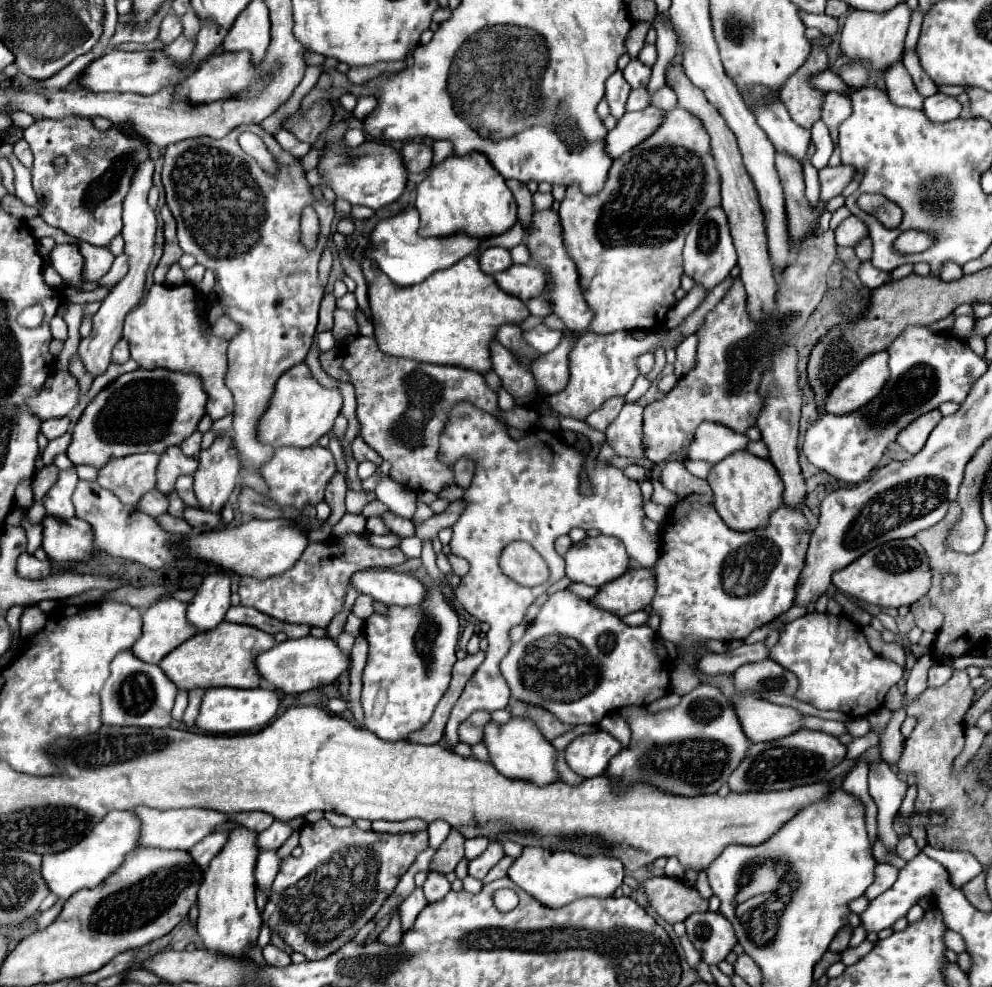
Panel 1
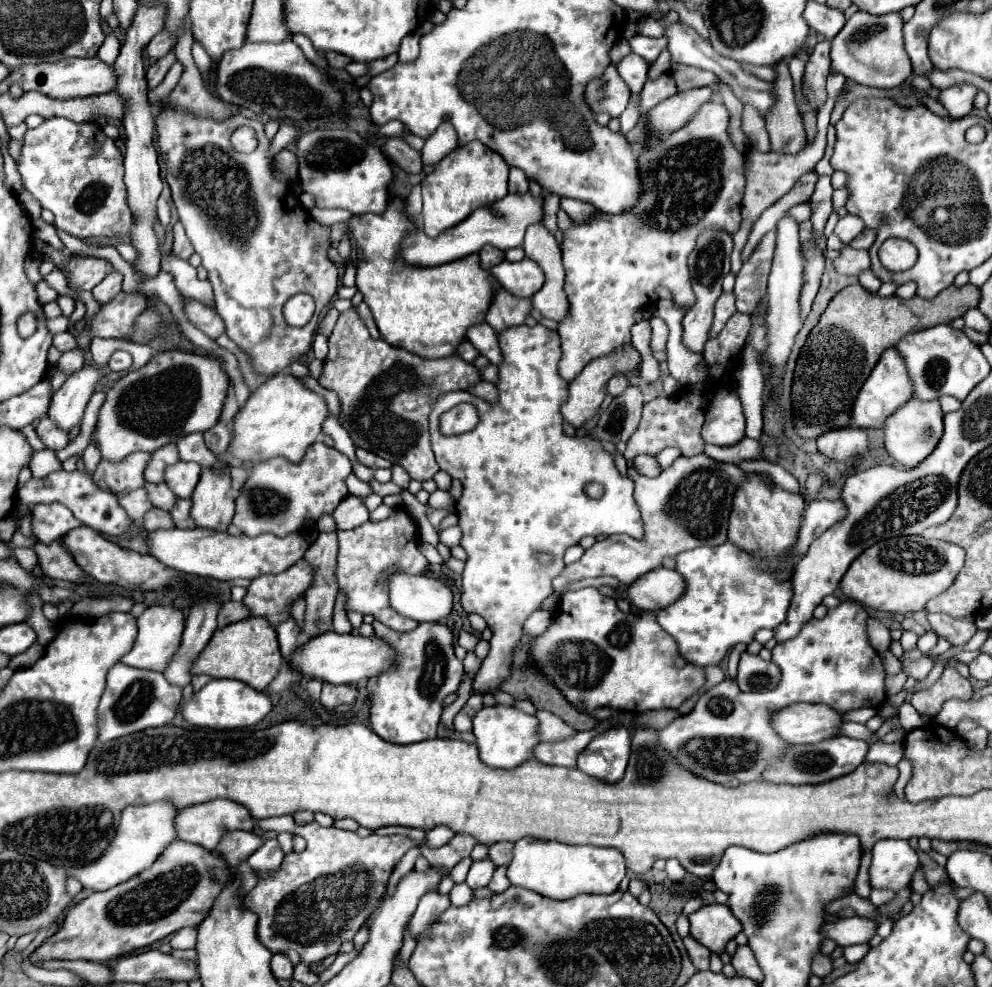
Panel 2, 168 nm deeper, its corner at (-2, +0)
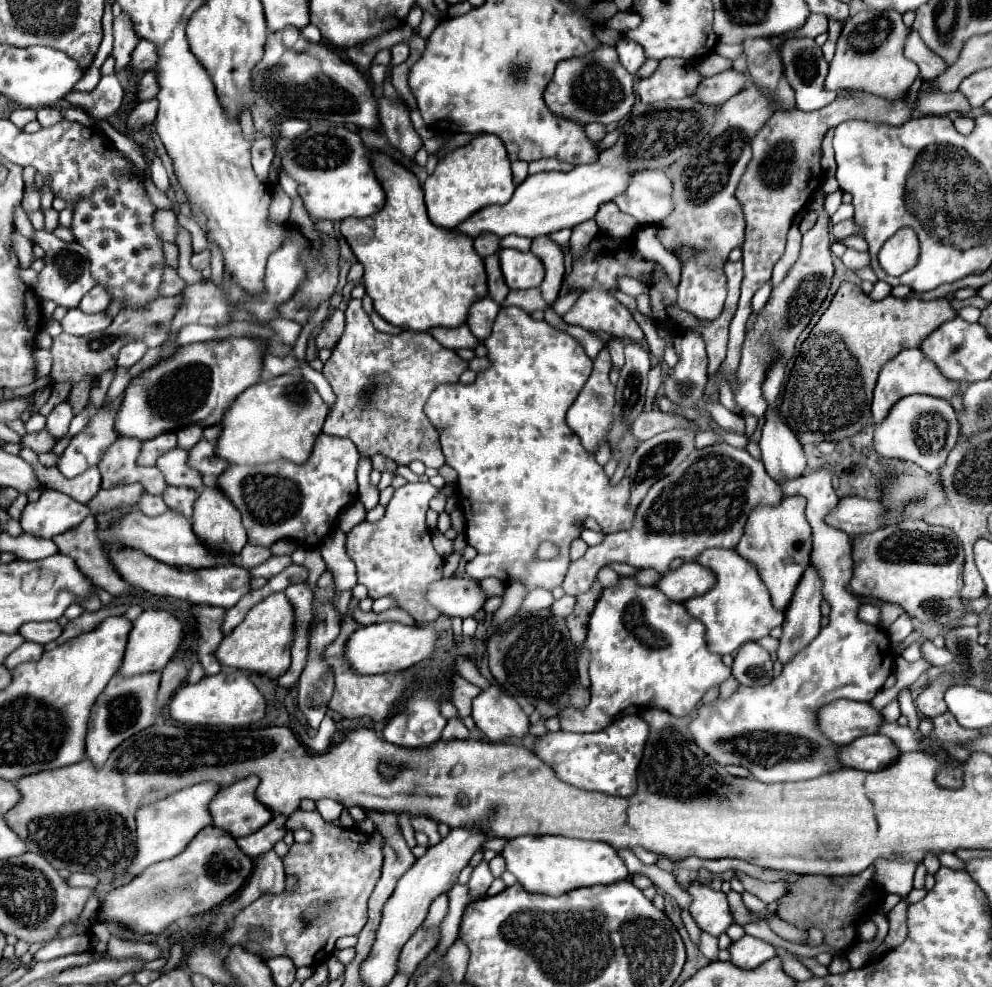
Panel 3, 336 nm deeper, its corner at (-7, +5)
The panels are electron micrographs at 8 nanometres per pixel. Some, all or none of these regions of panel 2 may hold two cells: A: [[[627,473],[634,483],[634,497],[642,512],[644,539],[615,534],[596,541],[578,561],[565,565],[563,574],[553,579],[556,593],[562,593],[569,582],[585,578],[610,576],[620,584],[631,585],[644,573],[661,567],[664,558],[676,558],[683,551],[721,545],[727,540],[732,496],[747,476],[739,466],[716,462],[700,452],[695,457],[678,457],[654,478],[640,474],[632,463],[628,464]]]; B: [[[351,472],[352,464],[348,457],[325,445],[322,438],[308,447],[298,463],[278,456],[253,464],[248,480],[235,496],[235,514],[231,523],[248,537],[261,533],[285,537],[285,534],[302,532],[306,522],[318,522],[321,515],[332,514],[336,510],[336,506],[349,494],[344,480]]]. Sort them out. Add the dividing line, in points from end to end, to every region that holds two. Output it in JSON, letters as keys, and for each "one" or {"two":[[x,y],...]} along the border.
{"A":"one","B":"one"}

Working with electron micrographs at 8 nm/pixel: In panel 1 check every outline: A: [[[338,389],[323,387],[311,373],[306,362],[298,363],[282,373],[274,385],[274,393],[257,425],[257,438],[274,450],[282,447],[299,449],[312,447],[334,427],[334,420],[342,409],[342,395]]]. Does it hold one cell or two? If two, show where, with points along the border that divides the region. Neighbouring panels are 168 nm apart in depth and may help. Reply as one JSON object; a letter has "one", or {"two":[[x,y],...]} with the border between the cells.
{"A":"one"}

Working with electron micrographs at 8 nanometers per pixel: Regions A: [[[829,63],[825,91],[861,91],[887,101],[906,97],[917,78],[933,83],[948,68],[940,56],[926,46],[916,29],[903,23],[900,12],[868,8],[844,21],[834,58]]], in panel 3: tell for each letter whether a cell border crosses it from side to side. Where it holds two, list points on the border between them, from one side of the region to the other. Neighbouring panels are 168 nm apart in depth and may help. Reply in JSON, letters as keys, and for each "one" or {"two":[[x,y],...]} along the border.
{"A":{"two":[[909,27],[904,39],[903,53],[918,67],[919,77]]}}

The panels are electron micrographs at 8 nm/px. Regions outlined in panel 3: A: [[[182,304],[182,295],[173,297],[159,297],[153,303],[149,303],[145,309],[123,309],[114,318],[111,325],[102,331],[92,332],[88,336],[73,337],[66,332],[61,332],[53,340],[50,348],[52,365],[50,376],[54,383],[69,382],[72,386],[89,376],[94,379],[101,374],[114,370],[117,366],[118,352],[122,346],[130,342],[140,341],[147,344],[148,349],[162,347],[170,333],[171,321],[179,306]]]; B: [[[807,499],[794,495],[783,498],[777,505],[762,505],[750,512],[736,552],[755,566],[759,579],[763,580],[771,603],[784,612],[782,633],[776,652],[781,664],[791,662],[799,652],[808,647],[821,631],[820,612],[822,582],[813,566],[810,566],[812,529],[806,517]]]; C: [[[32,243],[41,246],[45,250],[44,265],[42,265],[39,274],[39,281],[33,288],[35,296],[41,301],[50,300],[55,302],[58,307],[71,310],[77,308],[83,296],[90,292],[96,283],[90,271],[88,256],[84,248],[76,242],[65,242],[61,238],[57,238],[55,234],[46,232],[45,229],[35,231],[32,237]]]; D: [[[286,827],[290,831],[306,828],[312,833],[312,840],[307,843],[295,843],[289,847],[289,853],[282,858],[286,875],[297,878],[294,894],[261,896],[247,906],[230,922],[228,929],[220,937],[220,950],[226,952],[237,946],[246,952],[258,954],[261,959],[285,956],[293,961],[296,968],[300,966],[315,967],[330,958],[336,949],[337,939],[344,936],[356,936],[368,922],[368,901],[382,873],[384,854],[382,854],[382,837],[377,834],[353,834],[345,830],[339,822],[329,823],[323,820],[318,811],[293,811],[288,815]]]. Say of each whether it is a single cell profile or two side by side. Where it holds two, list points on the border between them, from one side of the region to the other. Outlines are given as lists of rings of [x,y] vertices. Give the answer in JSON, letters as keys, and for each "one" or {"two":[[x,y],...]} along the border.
{"A":"one","B":{"two":[[809,564],[804,569],[792,597],[783,611]]},"C":"one","D":"one"}

